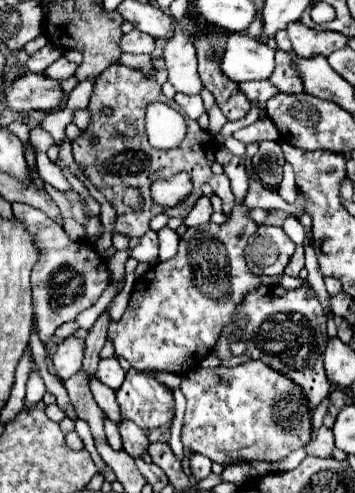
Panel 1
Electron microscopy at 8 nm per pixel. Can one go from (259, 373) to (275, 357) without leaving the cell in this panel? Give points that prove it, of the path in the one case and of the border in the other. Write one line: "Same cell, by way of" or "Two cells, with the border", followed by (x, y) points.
Two cells, with the border (238, 365), (249, 360), (263, 361), (272, 369), (276, 369), (277, 372), (289, 377), (289, 380), (294, 381), (301, 388)

